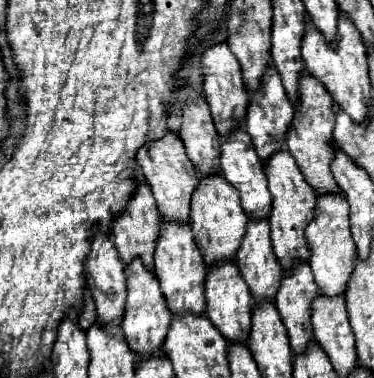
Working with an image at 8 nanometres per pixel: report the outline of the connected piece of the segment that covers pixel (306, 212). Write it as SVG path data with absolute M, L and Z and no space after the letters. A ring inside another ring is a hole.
M278 148L266 160L264 174L268 178L268 190L272 194L272 212L270 212L268 222L272 228L274 254L278 256L282 268L284 268L284 264L288 264L288 260L292 260L292 256L304 256L304 260L308 260L308 246L306 246L306 238L304 238L304 228L314 216L314 208L316 208L314 188L304 180L292 154L282 148Z

